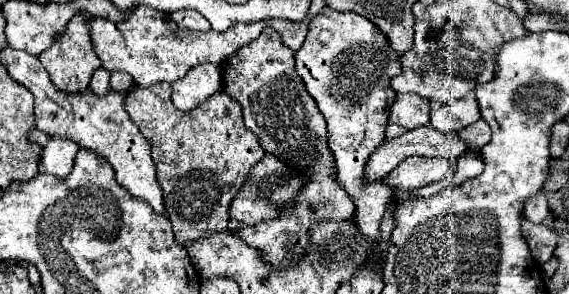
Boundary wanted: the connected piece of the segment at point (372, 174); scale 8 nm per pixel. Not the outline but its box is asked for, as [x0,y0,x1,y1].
[364,125,466,183]

